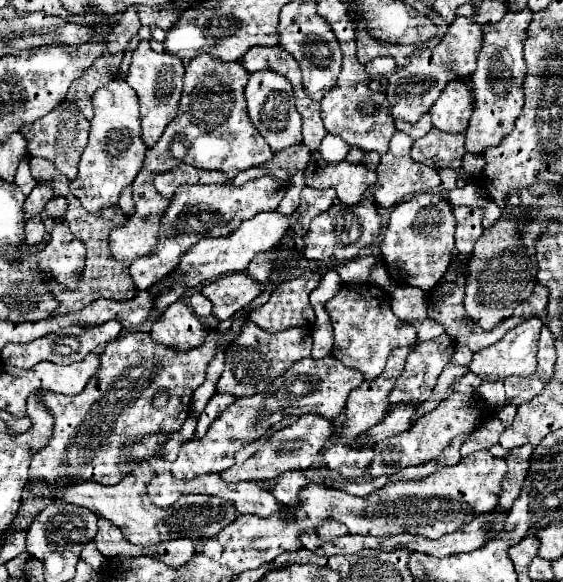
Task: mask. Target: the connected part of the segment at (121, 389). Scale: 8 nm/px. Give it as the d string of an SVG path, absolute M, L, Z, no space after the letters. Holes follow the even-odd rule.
M245 319L233 321L233 329L227 337L221 337L217 329L213 329L201 347L181 355L171 347L155 343L149 333L125 333L107 343L99 357L99 371L79 395L67 397L51 391L43 393L43 405L51 411L55 423L47 447L43 447L31 461L29 481L47 481L53 489L63 489L71 477L75 477L75 481L97 481L101 485L119 483L125 477L121 473L123 463L119 461L123 441L157 431L177 431L187 419L193 391L205 381L205 369L213 359L217 345L235 341L243 323ZM159 391L167 391L169 395L163 409L155 409L151 403Z

